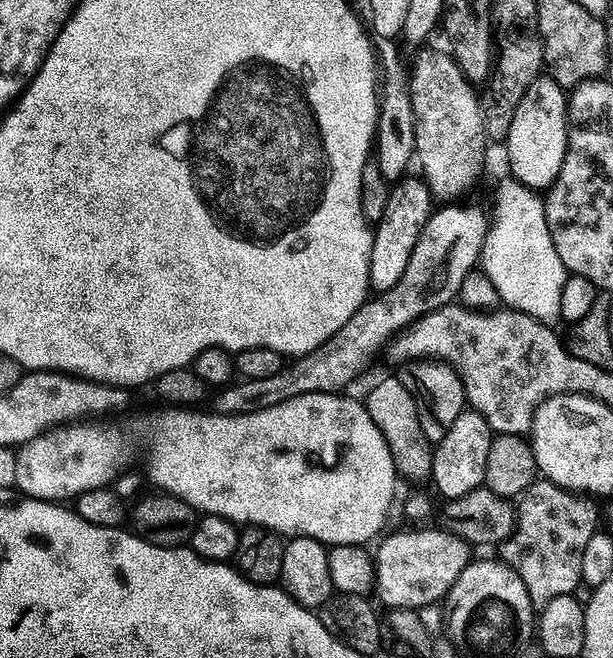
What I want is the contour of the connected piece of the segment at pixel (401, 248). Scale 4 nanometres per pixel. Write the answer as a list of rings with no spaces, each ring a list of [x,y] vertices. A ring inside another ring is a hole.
[[[403,177],[389,189],[383,216],[376,222],[373,231],[368,281],[369,287],[378,294],[394,286],[406,270],[420,229],[434,208],[434,198],[428,185],[421,177],[410,177]]]

